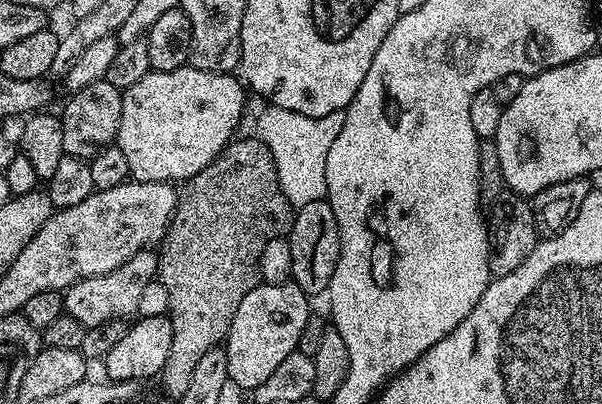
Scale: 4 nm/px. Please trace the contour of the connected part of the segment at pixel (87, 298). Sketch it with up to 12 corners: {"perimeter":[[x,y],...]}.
{"perimeter":[[138,251],[63,294],[65,314],[93,329],[137,314],[158,255]]}

